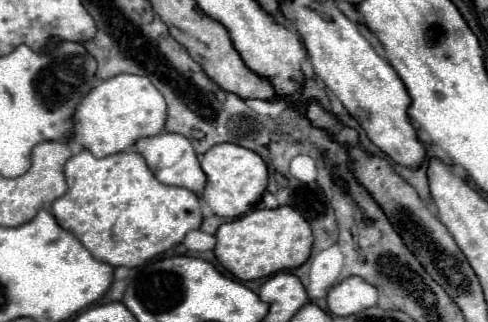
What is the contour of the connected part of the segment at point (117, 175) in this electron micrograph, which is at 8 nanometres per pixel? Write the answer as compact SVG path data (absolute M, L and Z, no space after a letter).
M84 149L66 161L64 175L68 181L68 193L52 203L54 217L58 219L60 227L72 231L82 241L94 259L112 267L140 267L152 257L178 245L188 231L200 229L200 199L188 189L160 183L148 169L144 157L134 149L102 159L96 159L88 149Z

